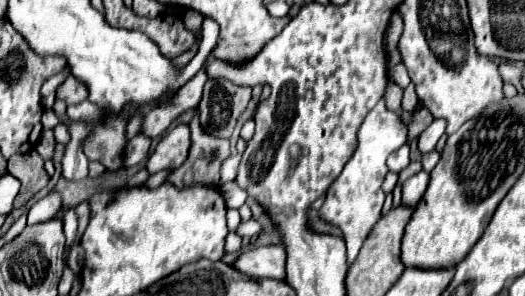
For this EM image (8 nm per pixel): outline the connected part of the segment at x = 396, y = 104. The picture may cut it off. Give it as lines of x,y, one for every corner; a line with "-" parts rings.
388,84
388,90
386,90
386,106
388,110
394,110
398,112
402,108
402,96
404,96
404,88
400,88
398,84

